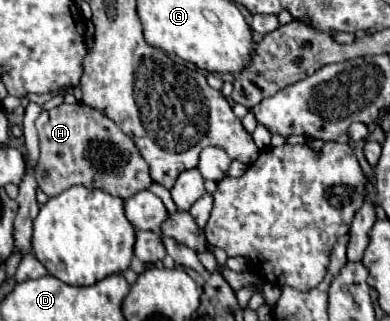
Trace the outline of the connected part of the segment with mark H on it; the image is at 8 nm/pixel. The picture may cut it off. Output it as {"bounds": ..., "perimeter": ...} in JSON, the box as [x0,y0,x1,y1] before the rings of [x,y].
{"bounds":[36,103,152,199],"perimeter":[[[62,103],[40,113],[36,119],[36,131],[40,141],[36,181],[48,197],[58,195],[72,185],[84,185],[88,189],[102,189],[120,199],[128,199],[134,193],[148,189],[152,183],[148,165],[140,157],[134,141],[98,109],[84,103]]]}

